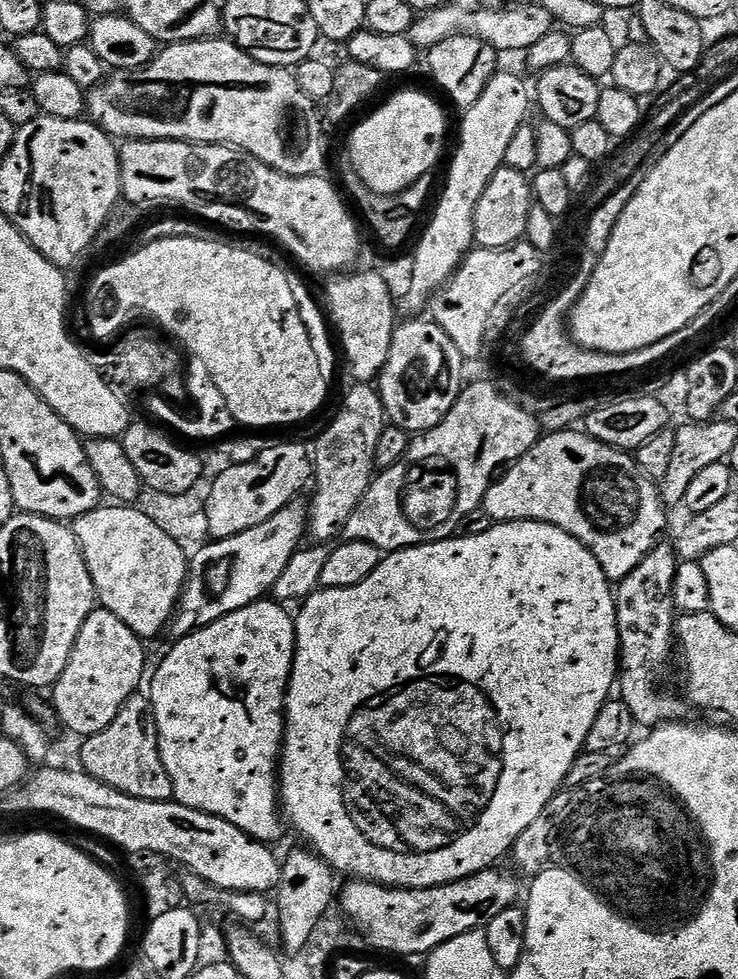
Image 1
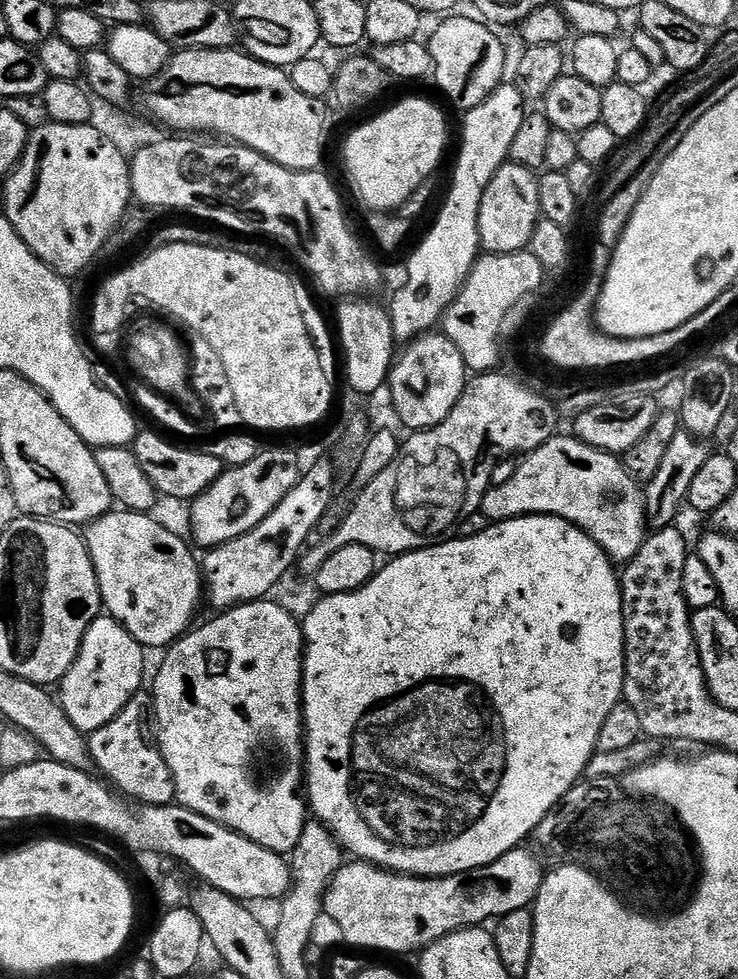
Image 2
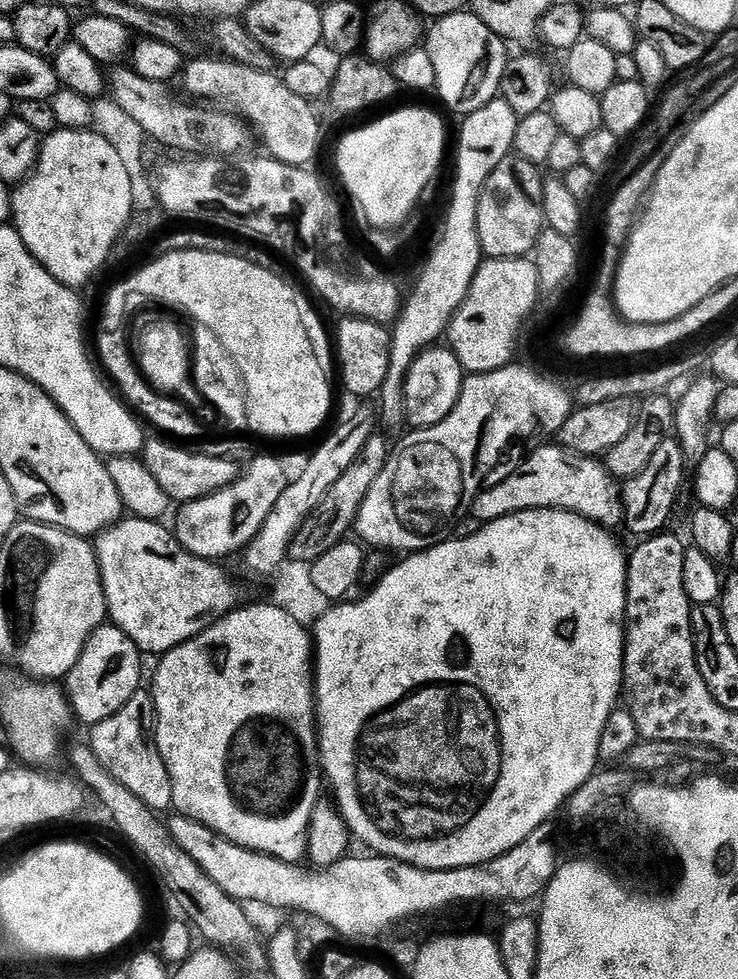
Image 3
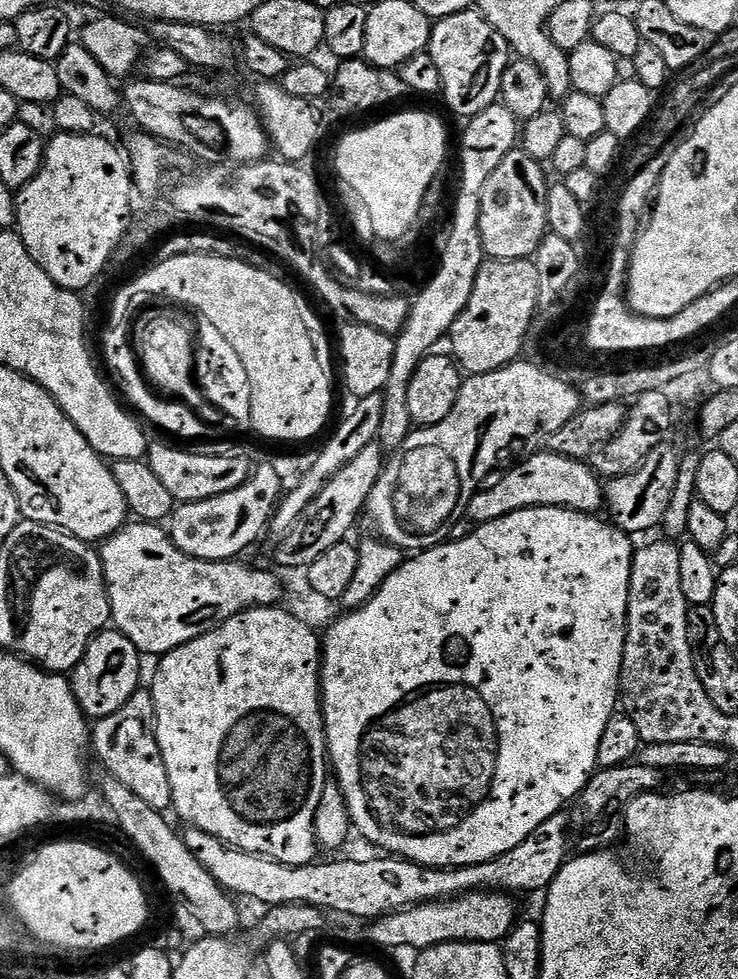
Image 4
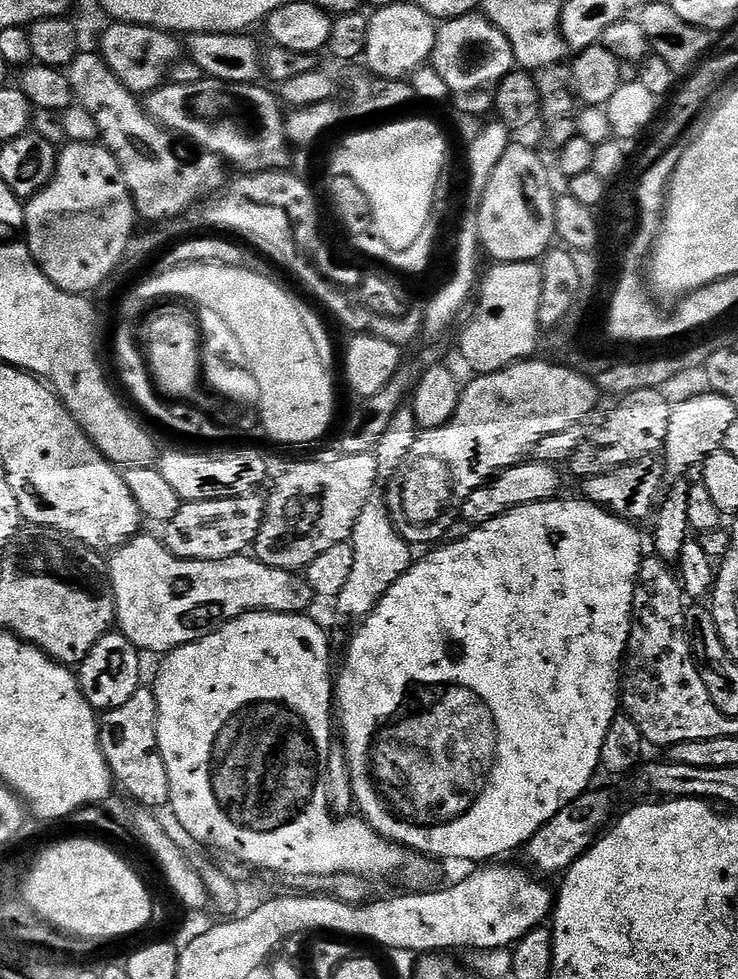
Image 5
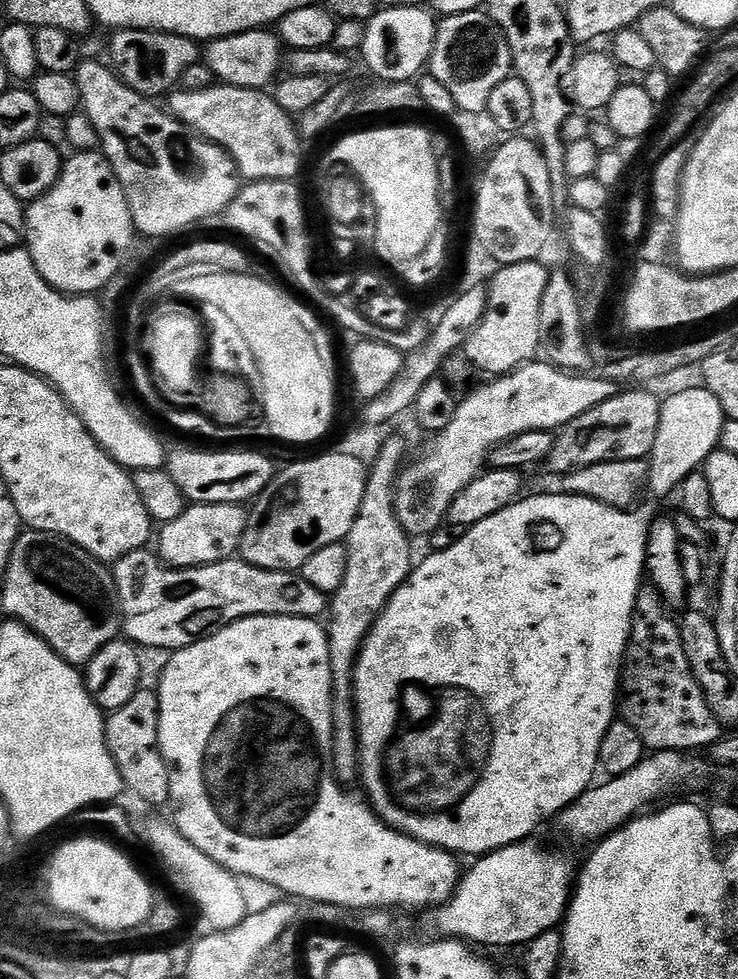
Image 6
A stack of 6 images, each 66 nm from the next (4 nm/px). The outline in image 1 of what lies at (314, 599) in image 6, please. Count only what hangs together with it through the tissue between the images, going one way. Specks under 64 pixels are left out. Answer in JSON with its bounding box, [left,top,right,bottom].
[70,506,189,641]

